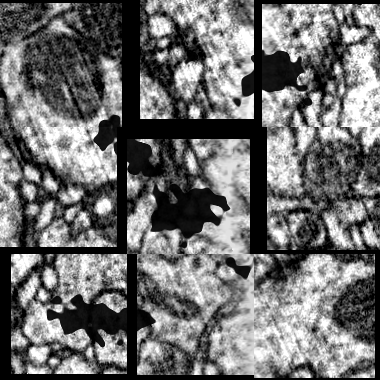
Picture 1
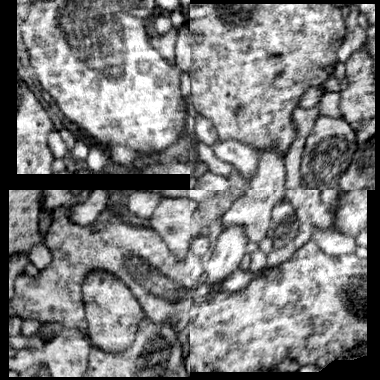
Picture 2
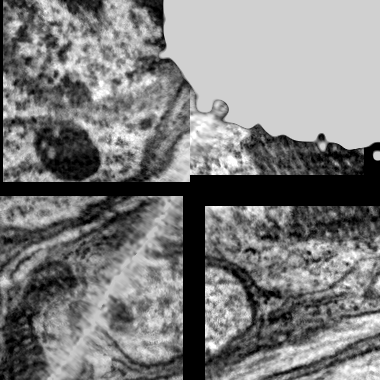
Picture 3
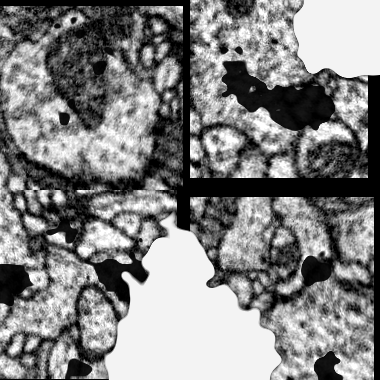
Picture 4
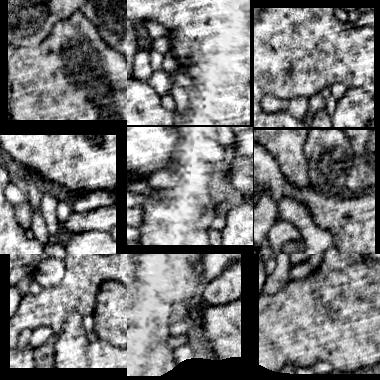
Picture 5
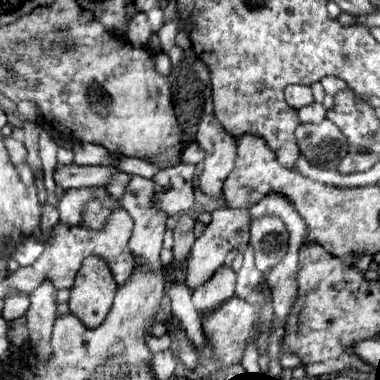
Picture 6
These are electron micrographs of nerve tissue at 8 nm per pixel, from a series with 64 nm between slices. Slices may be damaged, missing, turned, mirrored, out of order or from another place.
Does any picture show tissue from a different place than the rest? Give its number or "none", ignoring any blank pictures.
3

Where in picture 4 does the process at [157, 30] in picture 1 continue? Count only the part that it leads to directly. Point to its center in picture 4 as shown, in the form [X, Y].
[157, 25]

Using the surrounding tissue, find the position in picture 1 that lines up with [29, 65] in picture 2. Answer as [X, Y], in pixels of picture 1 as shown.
[3, 113]

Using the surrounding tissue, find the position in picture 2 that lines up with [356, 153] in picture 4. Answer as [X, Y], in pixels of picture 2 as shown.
[357, 146]

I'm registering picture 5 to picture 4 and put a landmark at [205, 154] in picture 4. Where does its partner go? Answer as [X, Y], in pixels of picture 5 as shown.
[228, 154]

